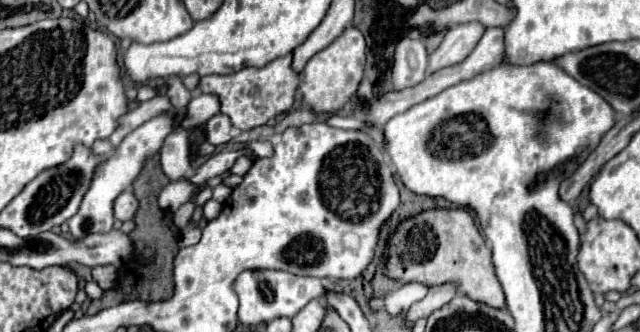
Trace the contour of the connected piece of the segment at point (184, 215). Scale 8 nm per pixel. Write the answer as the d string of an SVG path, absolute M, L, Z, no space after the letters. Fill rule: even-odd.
M190 200L190 202L186 202L186 204L182 204L178 210L176 210L176 214L174 214L174 222L176 222L176 226L178 228L186 228L188 224L190 224L190 220L192 220L192 214L194 214L194 200Z

